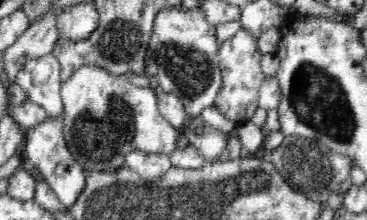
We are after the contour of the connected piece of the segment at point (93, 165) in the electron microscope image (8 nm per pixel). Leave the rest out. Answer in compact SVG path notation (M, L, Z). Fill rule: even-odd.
M88 64L78 67L70 79L62 82L61 98L63 101L63 134L66 146L73 159L86 171L102 172L118 169L123 165L125 156L133 150L146 153L170 154L176 148L176 139L181 130L176 130L166 118L161 116L157 106L157 95L149 87L137 87L124 75L112 74L101 67Z

